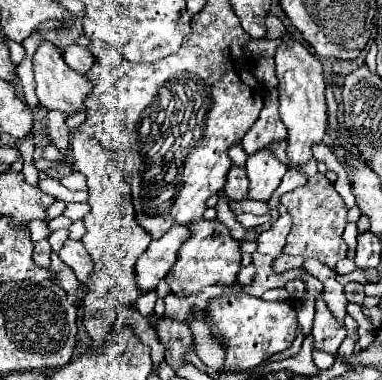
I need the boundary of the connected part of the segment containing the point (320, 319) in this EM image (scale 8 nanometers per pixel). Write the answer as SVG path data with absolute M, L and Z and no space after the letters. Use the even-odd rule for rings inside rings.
M317 297L311 333L313 333L313 347L317 351L325 351L325 353L331 353L331 355L337 353L339 345L345 339L345 325L335 321L335 317L327 309L323 297Z

